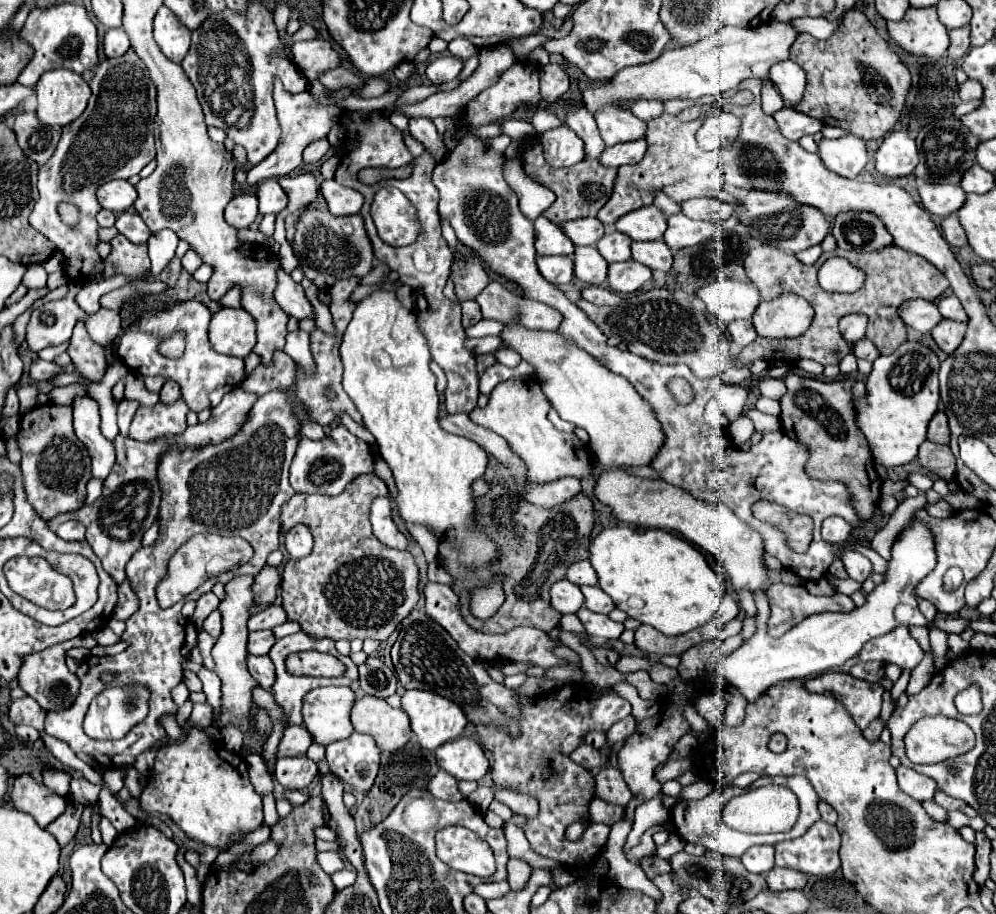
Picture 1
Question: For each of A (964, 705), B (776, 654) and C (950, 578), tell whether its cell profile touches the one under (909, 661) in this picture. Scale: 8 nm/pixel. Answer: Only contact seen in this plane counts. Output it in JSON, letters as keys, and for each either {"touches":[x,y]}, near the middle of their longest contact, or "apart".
{"A":"apart","B":{"touches":[880,636]},"C":"apart"}

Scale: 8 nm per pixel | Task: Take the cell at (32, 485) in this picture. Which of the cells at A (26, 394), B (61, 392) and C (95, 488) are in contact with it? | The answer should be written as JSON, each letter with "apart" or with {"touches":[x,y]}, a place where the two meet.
{"A":{"touches":[28,411]},"B":{"touches":[58,404]},"C":{"touches":[86,490]}}

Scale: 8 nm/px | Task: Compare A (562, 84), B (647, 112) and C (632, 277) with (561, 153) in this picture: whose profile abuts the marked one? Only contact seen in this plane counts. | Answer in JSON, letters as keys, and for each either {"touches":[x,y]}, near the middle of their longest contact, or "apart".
{"A":"apart","B":"apart","C":"apart"}

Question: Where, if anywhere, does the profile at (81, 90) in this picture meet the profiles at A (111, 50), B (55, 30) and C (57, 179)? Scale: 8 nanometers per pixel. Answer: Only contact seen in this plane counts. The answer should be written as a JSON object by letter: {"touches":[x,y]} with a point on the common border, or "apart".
{"A":"apart","B":{"touches":[52,70]},"C":{"touches":[83,111]}}

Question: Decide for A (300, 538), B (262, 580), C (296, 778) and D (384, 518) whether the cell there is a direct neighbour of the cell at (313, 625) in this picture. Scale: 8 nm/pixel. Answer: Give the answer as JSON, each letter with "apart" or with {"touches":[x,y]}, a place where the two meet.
{"A":{"touches":[310,533]},"B":{"touches":[281,576]},"C":"apart","D":{"touches":[372,528]}}

